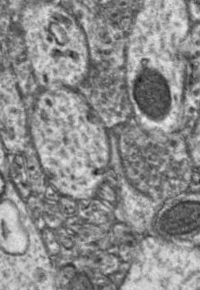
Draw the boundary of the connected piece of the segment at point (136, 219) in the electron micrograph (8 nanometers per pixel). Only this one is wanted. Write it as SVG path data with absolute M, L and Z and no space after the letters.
M108 130L108 138L110 166L118 176L119 201L114 209L116 220L125 223L138 237L153 233L156 215L164 203L153 200L130 183L121 161L118 135Z

